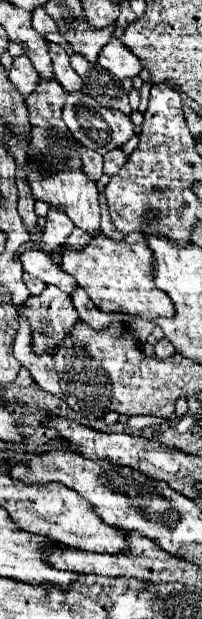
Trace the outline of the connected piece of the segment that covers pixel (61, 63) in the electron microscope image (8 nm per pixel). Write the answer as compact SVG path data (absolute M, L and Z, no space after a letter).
M53 43L49 45L49 55L53 61L55 79L65 87L65 91L83 91L81 77L69 65L69 55L59 45L53 45Z

